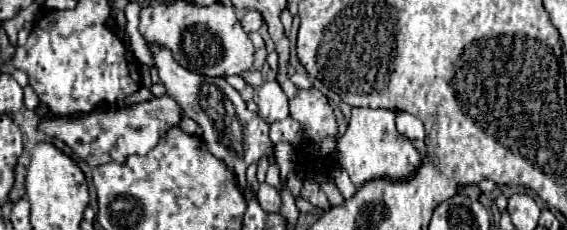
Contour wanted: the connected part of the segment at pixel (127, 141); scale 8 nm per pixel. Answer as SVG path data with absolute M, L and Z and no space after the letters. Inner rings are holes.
M171 96L153 98L149 102L135 104L127 110L111 110L111 112L91 112L85 116L73 116L73 118L47 118L39 124L39 130L43 130L49 136L61 138L65 144L73 148L73 152L89 162L91 166L107 164L111 160L125 162L129 154L147 154L159 138L181 120L181 106Z

